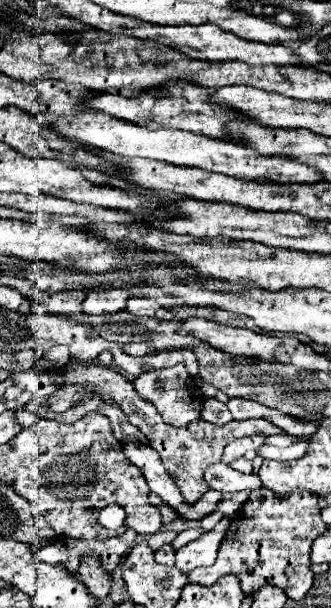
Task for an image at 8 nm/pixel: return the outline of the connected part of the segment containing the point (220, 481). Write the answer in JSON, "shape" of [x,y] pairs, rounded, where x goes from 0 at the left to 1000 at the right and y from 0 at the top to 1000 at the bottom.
{"shape":[[[680,762],[637,765],[619,778],[619,791],[637,804],[656,804],[668,811],[716,811],[716,808],[770,808],[789,804],[789,788],[776,781],[740,781],[710,771],[698,771]]]}

